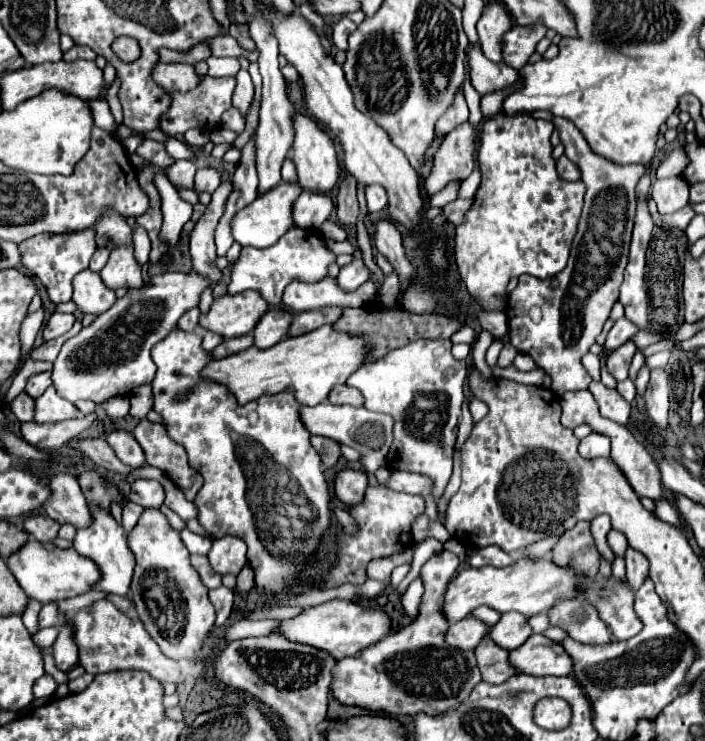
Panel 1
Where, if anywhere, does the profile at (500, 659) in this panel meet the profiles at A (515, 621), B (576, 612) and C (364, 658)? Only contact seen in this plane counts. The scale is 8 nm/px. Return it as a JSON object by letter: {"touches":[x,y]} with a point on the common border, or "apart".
{"A":{"touches":[496,643]},"B":"apart","C":{"touches":[476,665]}}

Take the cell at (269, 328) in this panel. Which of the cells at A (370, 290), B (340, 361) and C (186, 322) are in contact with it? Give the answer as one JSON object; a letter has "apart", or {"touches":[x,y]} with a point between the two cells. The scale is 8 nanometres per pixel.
{"A":{"touches":[288,310]},"B":{"touches":[269,346]},"C":"apart"}

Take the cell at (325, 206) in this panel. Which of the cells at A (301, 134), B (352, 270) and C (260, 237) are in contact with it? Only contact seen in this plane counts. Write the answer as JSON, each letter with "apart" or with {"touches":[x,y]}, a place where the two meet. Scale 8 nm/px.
{"A":{"touches":[314,191]},"B":"apart","C":{"touches":[292,208]}}

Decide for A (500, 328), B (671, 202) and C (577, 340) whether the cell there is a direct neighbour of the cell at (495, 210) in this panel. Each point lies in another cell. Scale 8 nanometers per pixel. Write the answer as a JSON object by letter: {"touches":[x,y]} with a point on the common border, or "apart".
{"A":{"touches":[491,311]},"B":"apart","C":{"touches":[571,244]}}

